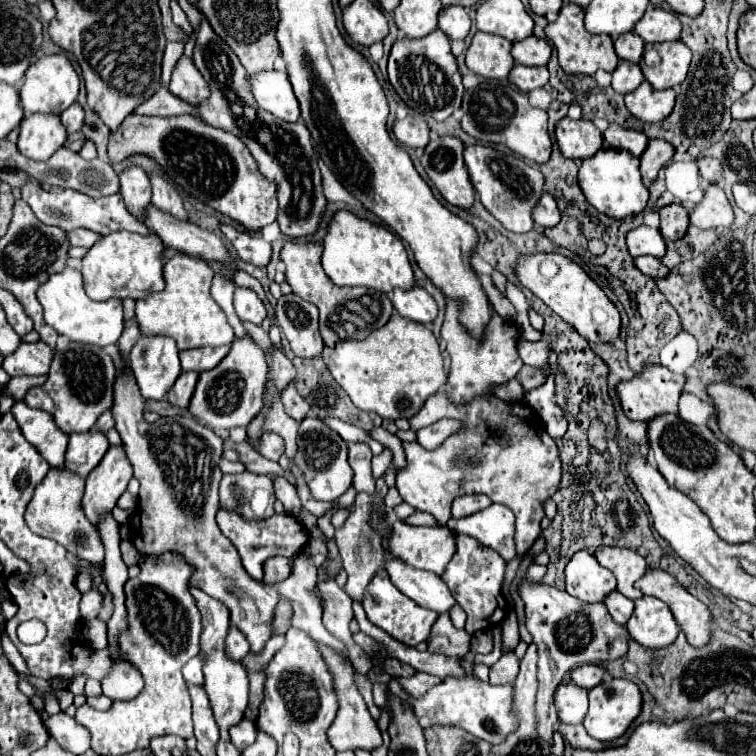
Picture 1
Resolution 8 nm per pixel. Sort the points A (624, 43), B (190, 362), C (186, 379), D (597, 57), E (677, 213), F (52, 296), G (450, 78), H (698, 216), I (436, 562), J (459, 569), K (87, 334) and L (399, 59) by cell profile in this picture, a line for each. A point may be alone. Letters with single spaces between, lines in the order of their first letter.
A
B
C
D
E
F K
G L
H
I
J

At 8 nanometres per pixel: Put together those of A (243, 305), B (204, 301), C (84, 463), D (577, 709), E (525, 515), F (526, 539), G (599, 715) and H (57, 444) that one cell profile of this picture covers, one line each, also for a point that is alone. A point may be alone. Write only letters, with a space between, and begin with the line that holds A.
A
B
C
D
E F
G
H

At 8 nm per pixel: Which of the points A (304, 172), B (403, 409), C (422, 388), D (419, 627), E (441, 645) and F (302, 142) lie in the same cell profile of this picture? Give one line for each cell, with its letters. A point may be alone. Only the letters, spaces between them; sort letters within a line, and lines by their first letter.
A F
B C
D
E

